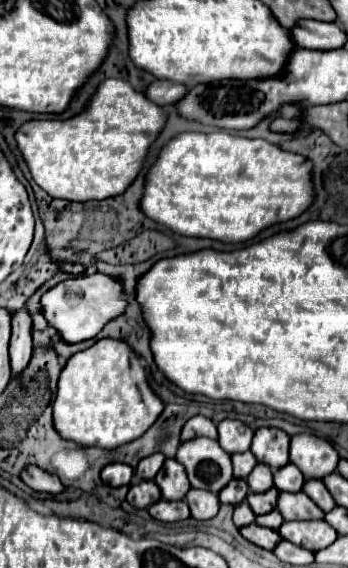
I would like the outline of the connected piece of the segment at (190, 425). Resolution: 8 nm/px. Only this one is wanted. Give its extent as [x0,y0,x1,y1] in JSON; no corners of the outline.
[182,416,218,442]

